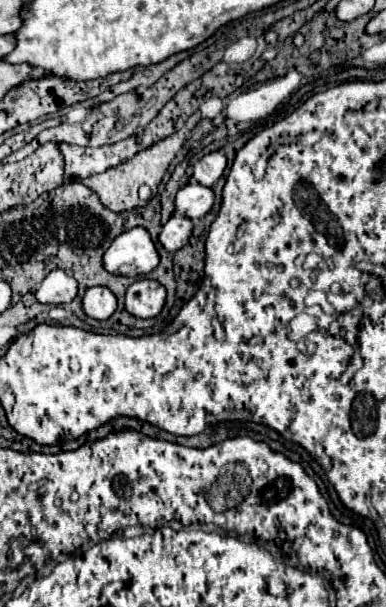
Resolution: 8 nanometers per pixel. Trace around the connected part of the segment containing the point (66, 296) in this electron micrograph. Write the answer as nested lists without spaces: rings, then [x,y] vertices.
[[[62,269],[50,271],[46,279],[38,285],[36,289],[36,299],[40,303],[48,305],[60,305],[60,303],[70,303],[78,293],[78,283],[72,275],[68,275]]]

